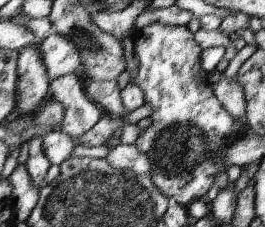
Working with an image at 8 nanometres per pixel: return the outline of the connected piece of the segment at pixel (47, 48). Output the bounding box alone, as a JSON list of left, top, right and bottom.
[37,35,85,81]

